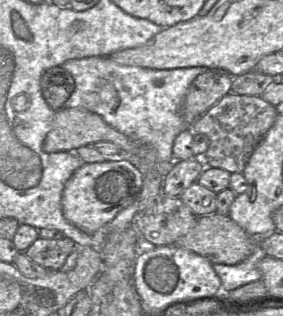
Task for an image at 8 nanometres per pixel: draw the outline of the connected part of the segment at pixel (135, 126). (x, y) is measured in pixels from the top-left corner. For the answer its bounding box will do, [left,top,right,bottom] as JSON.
[62,56,210,177]

